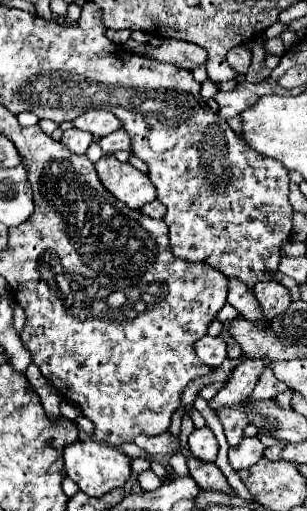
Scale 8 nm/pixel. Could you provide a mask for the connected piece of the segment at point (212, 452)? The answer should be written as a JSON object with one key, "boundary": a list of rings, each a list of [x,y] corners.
{"boundary":[[[203,427],[203,429],[195,429],[189,435],[189,449],[197,459],[213,463],[217,459],[219,443],[217,443],[213,431],[209,427]]]}

